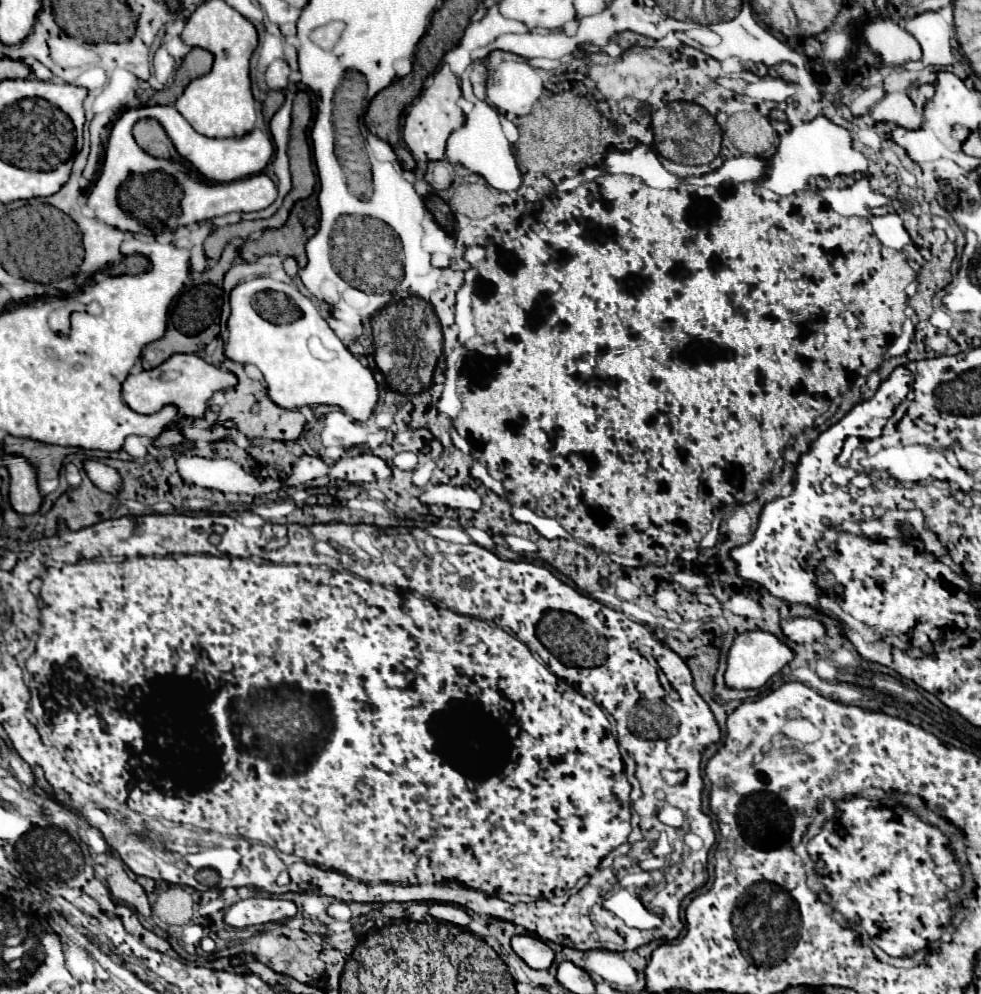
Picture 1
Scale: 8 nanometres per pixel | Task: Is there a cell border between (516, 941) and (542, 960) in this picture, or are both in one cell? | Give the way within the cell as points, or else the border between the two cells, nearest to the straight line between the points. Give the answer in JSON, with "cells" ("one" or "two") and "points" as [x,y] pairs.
{"cells":"one","points":[[530,947]]}

